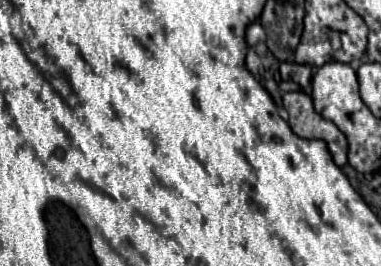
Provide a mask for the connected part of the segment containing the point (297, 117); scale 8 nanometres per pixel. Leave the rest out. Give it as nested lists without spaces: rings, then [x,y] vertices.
[[[286,92],[284,94],[284,108],[288,110],[288,124],[292,132],[300,138],[318,138],[324,140],[334,156],[334,162],[338,166],[344,166],[348,162],[348,142],[346,136],[336,128],[336,124],[320,118],[316,110],[312,108],[310,96],[302,92]]]

